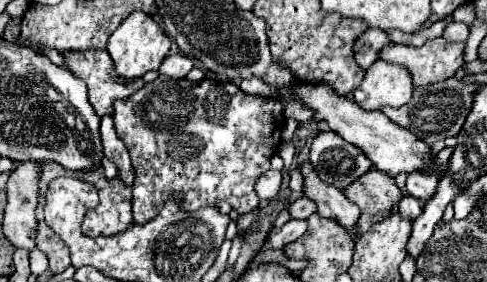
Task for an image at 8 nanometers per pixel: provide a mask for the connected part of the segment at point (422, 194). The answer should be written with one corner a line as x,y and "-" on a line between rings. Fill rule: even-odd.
408,174
406,192
410,192
414,198
426,204
436,194
436,186
438,178
426,178
426,174

